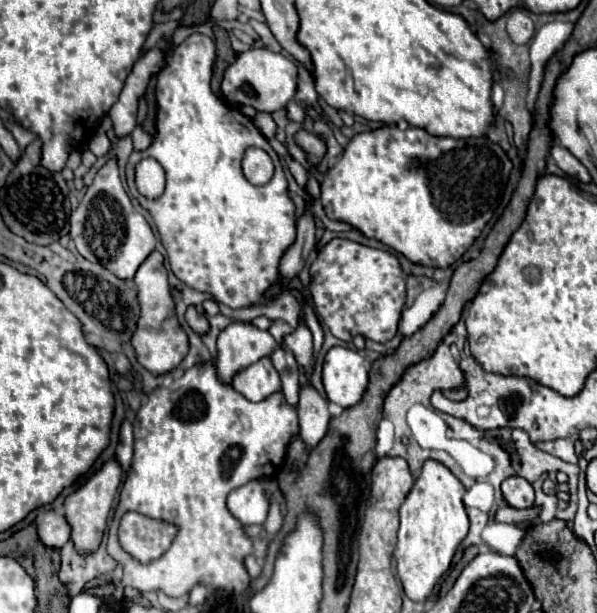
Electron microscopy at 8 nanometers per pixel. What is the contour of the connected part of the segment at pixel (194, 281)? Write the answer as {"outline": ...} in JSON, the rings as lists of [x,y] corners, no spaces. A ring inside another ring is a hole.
{"outline":[[[194,33],[174,49],[166,67],[158,73],[156,135],[146,151],[134,151],[130,155],[126,165],[126,179],[130,193],[140,201],[142,207],[150,211],[156,223],[162,245],[168,253],[172,273],[192,289],[210,293],[218,303],[238,309],[238,307],[268,303],[264,291],[280,279],[278,277],[280,257],[296,239],[296,215],[294,215],[296,207],[288,195],[288,181],[280,157],[270,147],[268,139],[260,133],[260,129],[254,125],[250,117],[246,117],[240,109],[228,107],[212,93],[210,79],[212,79],[214,61],[216,61],[216,45],[206,35]],[[248,147],[264,149],[274,161],[276,171],[266,185],[256,187],[248,183],[248,179],[242,173],[242,157]],[[144,157],[156,159],[166,171],[166,193],[162,193],[154,201],[140,195],[134,185],[134,169]]]}

